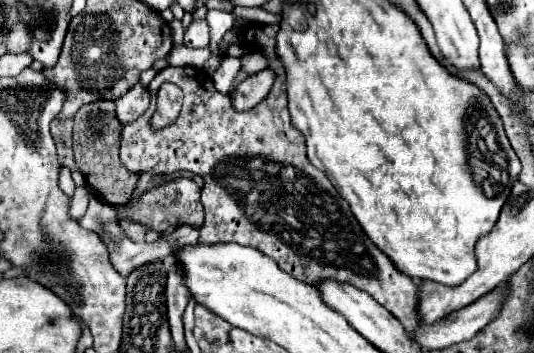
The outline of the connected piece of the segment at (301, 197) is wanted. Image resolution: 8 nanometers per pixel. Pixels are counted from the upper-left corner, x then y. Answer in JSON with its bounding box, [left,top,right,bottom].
[120,25,418,331]

